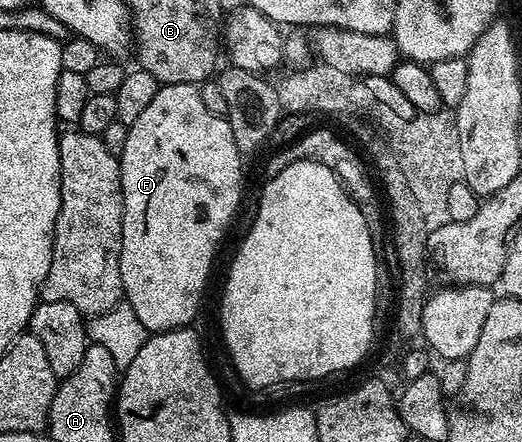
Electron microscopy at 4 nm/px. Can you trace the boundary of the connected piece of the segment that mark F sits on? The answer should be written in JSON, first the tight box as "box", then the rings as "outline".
{"box":[121,83,242,332],"outline":[[[166,83],[155,93],[150,107],[128,127],[127,145],[123,145],[121,161],[121,188],[123,189],[123,233],[121,234],[121,276],[123,277],[124,302],[135,309],[135,317],[143,321],[146,332],[175,331],[185,329],[201,311],[201,298],[205,295],[205,286],[209,283],[209,274],[213,271],[213,258],[217,255],[217,246],[241,203],[241,159],[242,151],[235,145],[231,125],[224,115],[211,113],[203,105],[201,89],[195,83]]]}

